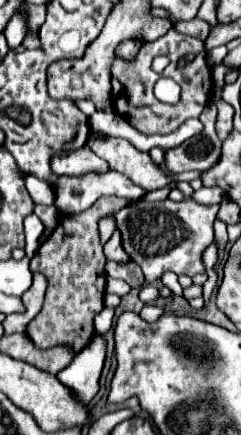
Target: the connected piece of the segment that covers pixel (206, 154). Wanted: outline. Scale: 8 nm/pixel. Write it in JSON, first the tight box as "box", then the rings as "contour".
{"box":[165,102,223,174],"contour":[[[209,102],[205,106],[203,116],[205,116],[205,128],[197,138],[183,142],[179,148],[175,148],[177,152],[167,150],[165,164],[167,164],[169,172],[173,172],[173,174],[179,174],[185,170],[199,170],[201,172],[201,170],[213,168],[221,160],[221,146],[219,144],[223,144],[223,142],[215,132],[215,120],[217,120],[215,102]]]}

